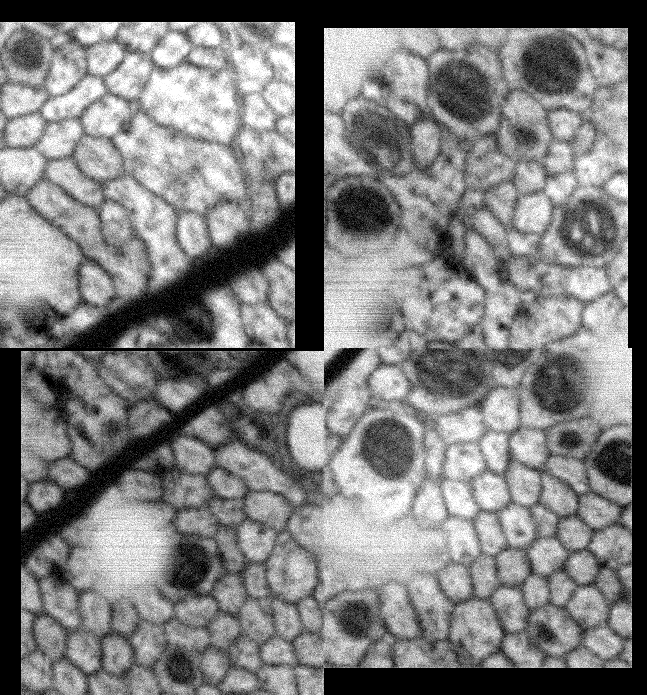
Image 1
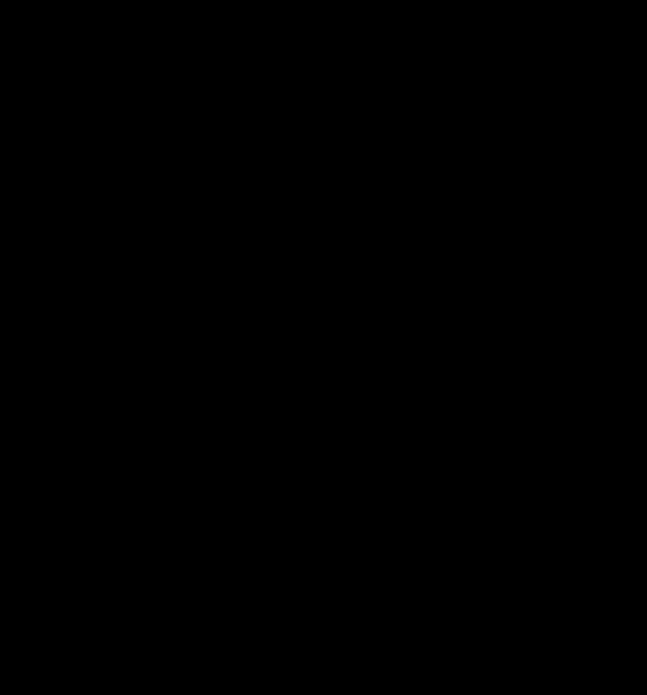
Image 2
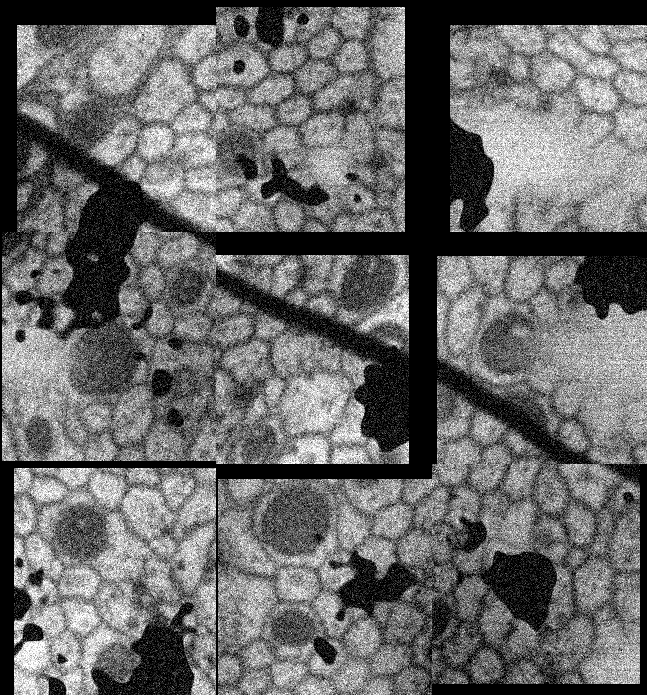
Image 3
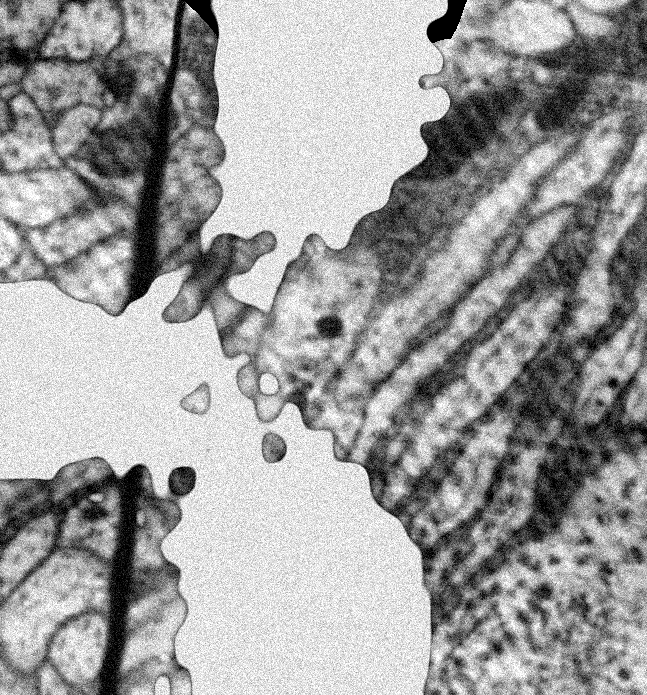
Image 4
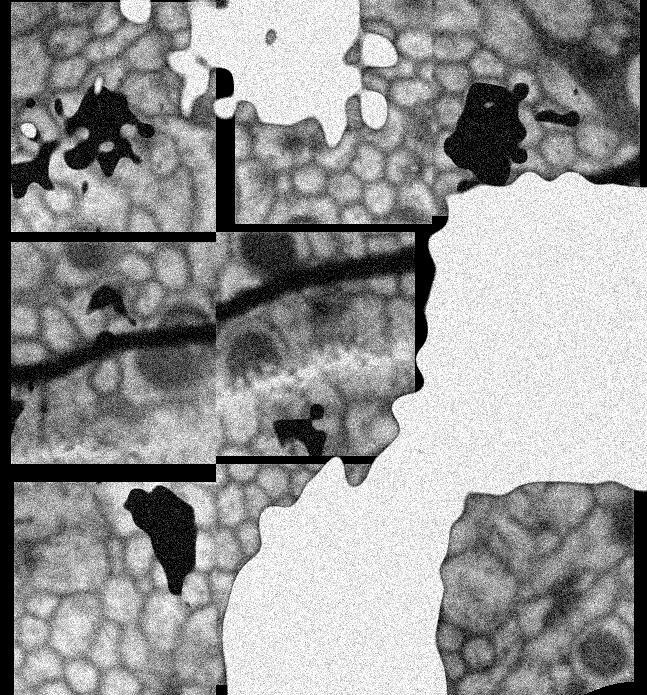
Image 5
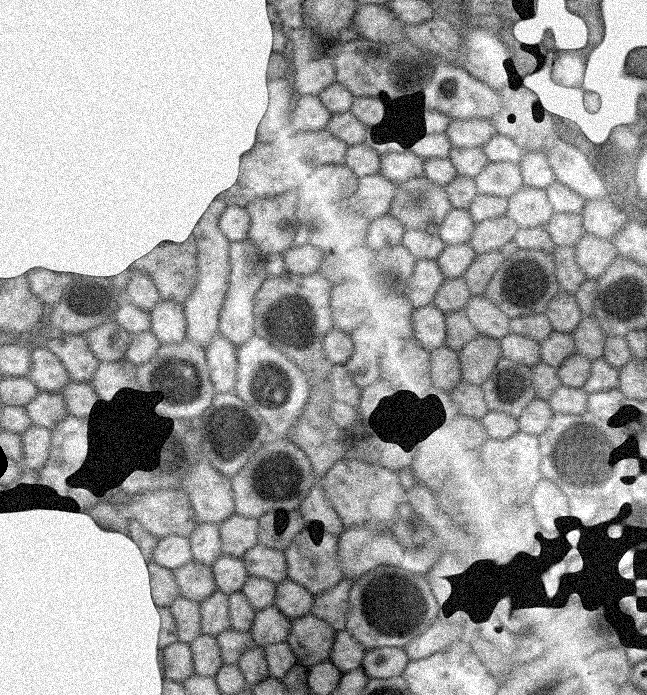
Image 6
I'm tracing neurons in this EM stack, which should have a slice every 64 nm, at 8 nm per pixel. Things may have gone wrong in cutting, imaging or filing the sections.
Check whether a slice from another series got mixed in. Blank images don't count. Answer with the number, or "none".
4

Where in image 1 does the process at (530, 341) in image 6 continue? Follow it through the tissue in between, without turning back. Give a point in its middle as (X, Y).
(197, 639)

